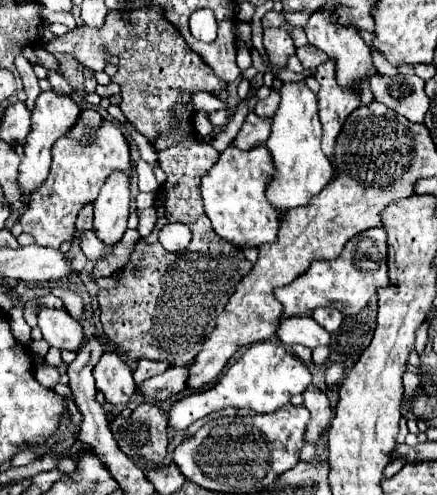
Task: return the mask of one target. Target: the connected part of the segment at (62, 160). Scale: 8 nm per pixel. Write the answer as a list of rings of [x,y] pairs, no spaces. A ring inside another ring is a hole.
[[[104,120],[102,132],[96,136],[96,144],[80,146],[78,142],[72,142],[70,138],[58,138],[52,146],[52,166],[48,178],[32,192],[28,210],[22,214],[20,224],[24,232],[32,234],[36,238],[36,244],[40,246],[52,246],[58,248],[62,242],[74,238],[74,222],[80,212],[80,208],[86,202],[96,200],[100,186],[104,184],[106,176],[114,170],[124,170],[130,174],[130,150],[124,134],[120,128]]]

